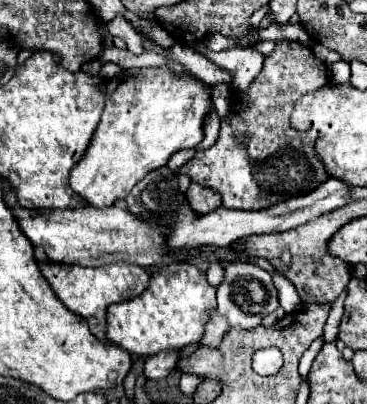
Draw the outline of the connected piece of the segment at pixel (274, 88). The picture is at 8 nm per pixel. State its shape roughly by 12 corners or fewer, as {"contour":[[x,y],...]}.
{"contour":[[308,47],[282,59],[180,169],[226,209],[264,209],[328,179],[296,99],[326,85]]}

